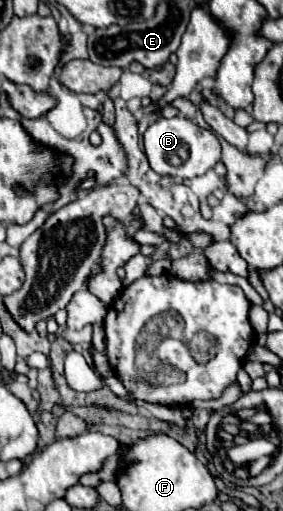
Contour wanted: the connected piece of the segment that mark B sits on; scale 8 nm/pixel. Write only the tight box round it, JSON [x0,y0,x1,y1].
[143,117,221,179]

